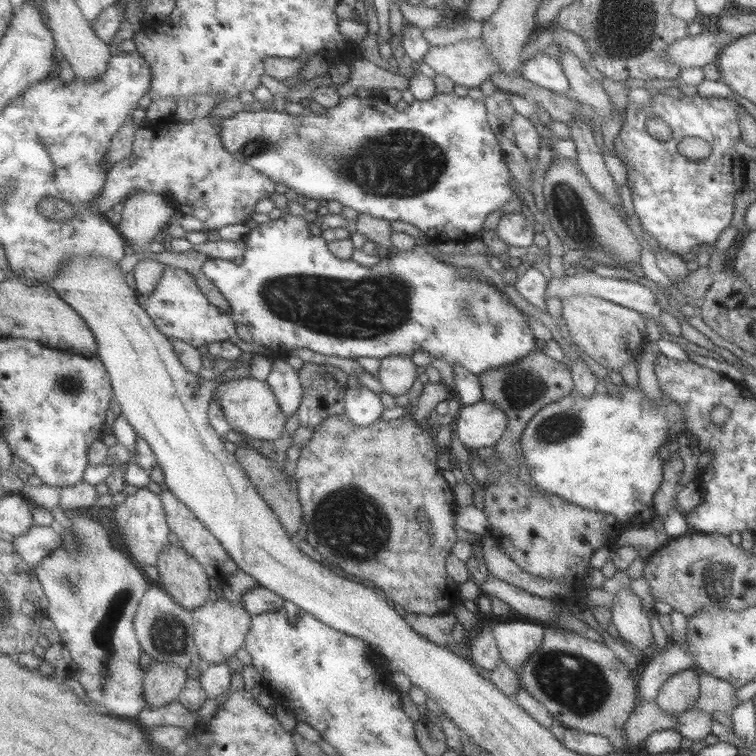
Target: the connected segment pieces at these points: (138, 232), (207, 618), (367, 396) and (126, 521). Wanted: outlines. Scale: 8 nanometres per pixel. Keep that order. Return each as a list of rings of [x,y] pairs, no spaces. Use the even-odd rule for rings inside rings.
[[[141,190],[125,202],[119,230],[136,254],[144,254],[162,233],[162,228],[172,223],[176,212],[180,211],[170,206],[163,194]]]
[[[226,599],[210,601],[202,608],[194,610],[197,633],[195,639],[201,650],[204,665],[211,663],[228,663],[232,656],[238,654],[240,648],[246,648],[247,638],[251,632],[254,616],[244,605],[232,605]]]
[[[356,386],[347,392],[347,413],[360,426],[372,426],[382,419],[386,406],[382,396],[366,386]]]
[[[139,487],[134,495],[128,496],[127,500],[117,507],[116,520],[123,546],[126,546],[142,568],[145,566],[158,567],[163,552],[171,546],[170,536],[173,532],[161,494],[148,487]]]

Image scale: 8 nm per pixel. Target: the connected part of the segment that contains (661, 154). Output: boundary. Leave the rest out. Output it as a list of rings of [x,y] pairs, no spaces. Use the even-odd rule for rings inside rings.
[[[658,93],[643,107],[635,104],[625,107],[622,128],[613,140],[614,150],[627,168],[632,204],[644,233],[660,247],[684,256],[702,244],[713,246],[719,242],[722,232],[731,226],[734,196],[746,186],[744,178],[748,163],[736,151],[736,143],[741,139],[741,108],[737,96],[704,97],[698,93],[682,98]],[[654,116],[669,124],[672,139],[660,141],[646,131],[646,118]],[[686,136],[699,136],[709,142],[711,155],[703,159],[683,156],[678,151],[678,142]]]

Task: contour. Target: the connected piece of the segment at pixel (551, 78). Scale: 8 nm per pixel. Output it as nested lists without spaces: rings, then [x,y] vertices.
[[[540,53],[524,62],[521,75],[544,88],[572,96],[571,86],[561,67],[561,62],[551,54]]]

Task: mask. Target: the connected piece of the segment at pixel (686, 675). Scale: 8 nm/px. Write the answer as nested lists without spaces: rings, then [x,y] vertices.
[[[698,668],[681,670],[664,682],[655,701],[662,711],[679,718],[684,711],[694,709],[699,697]]]

